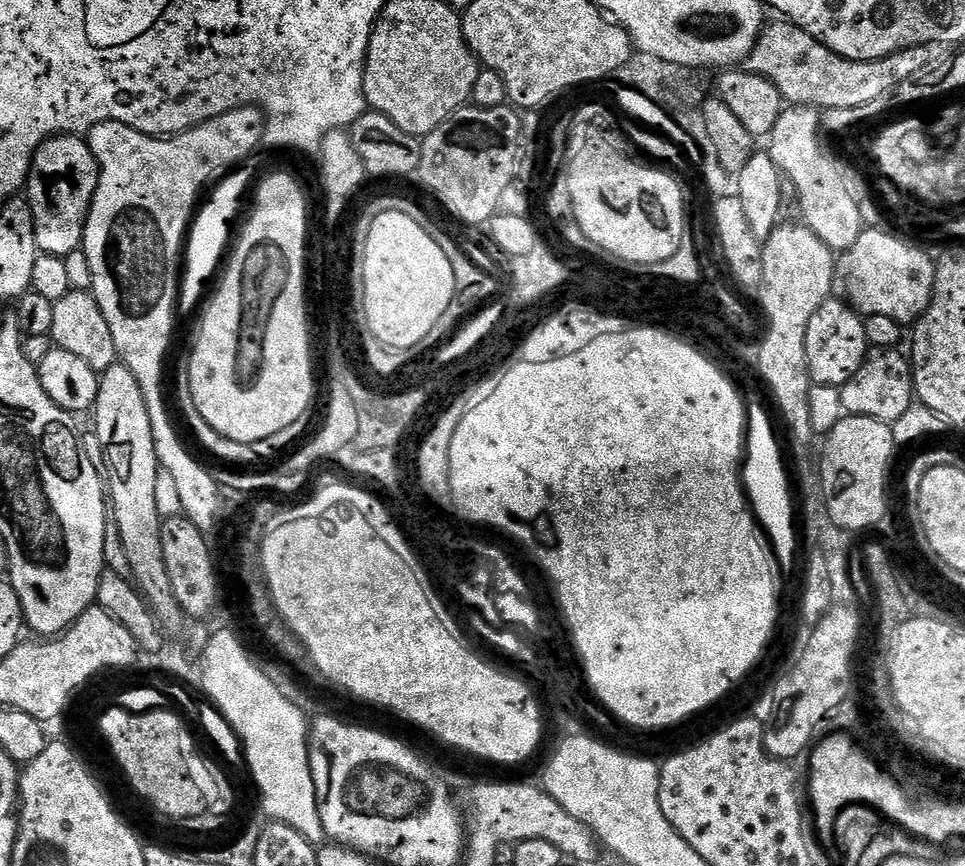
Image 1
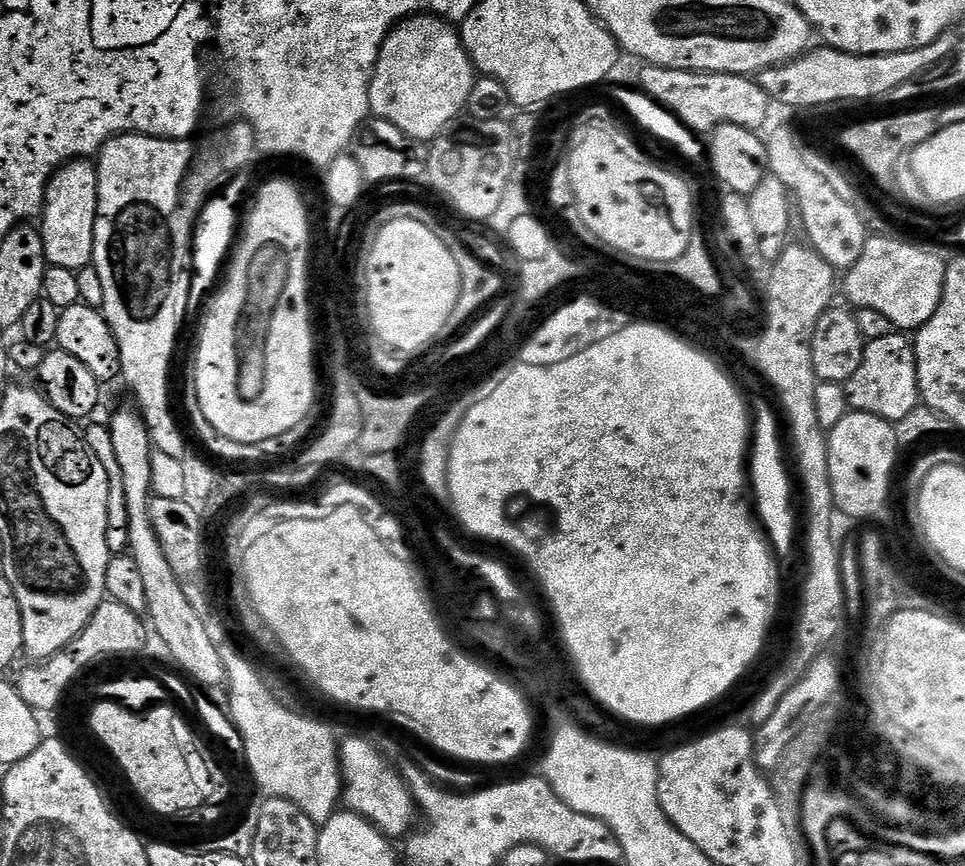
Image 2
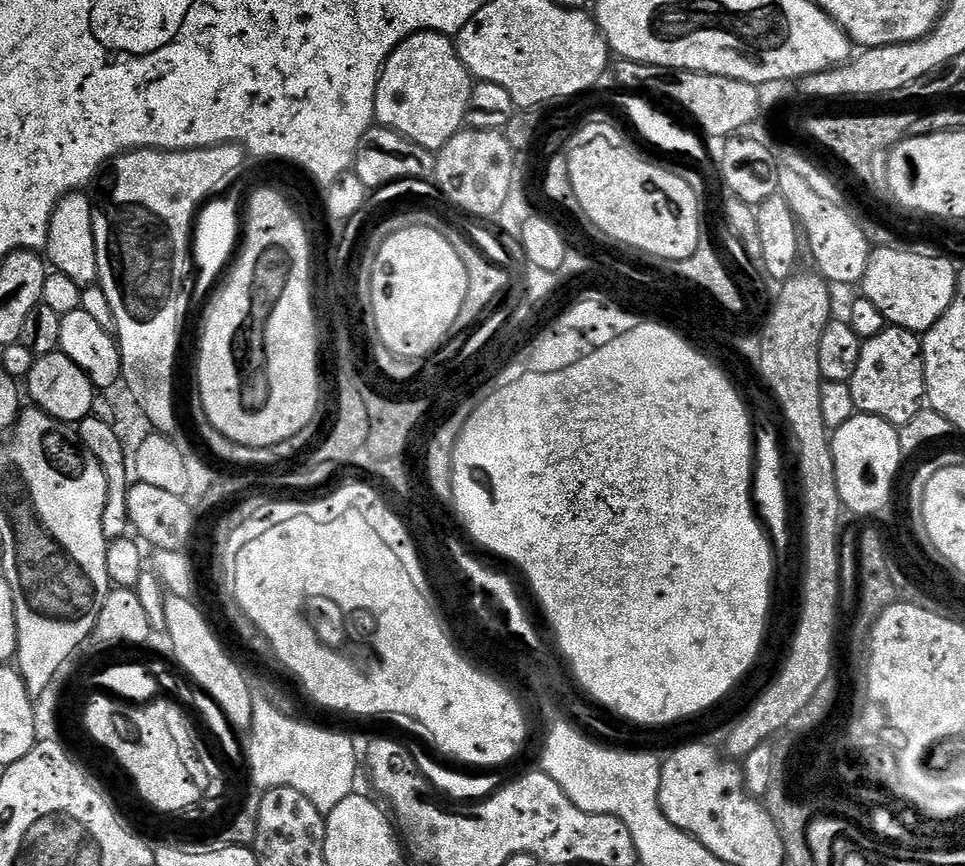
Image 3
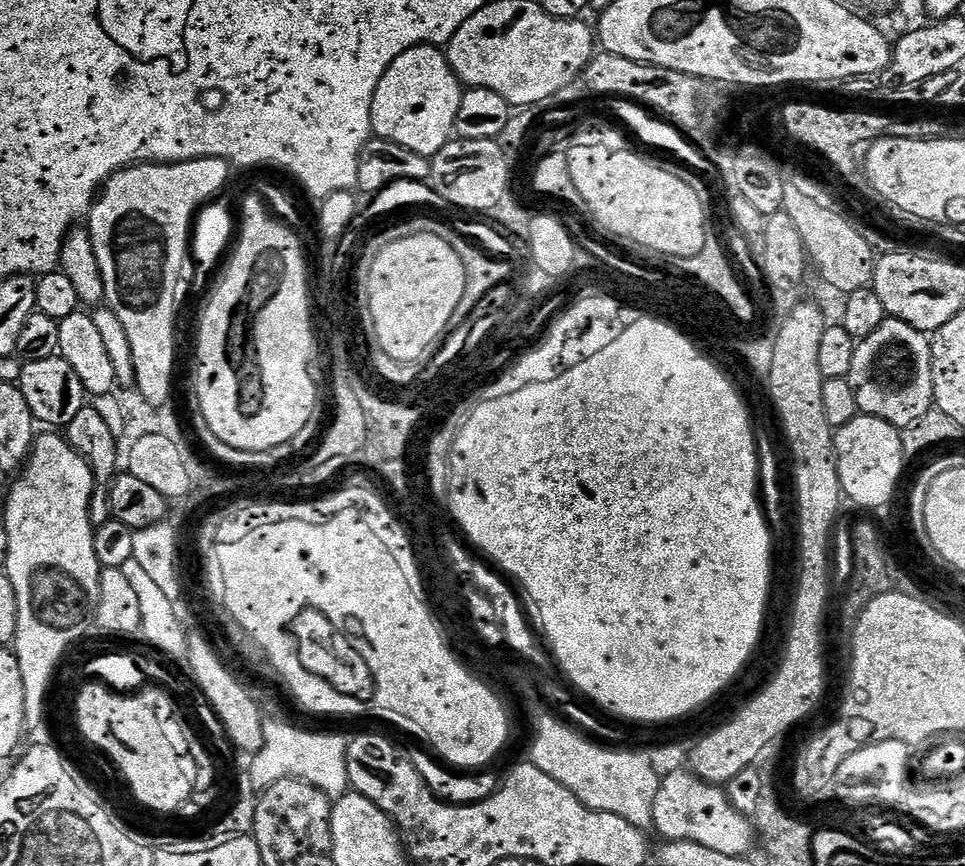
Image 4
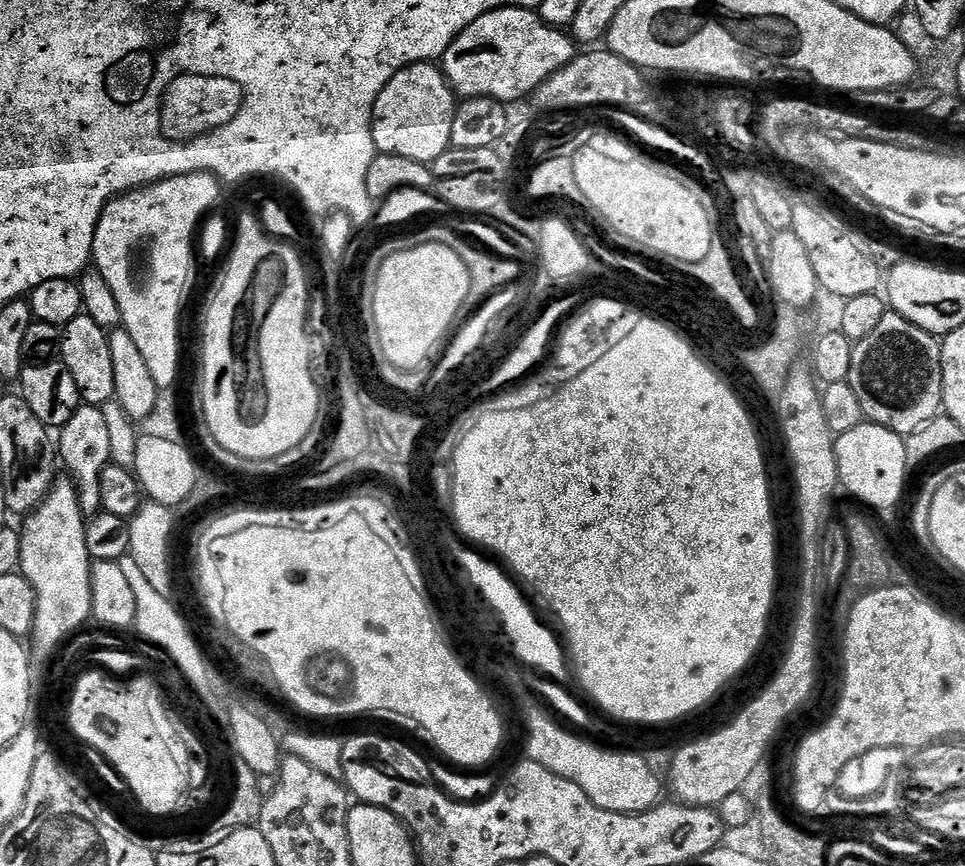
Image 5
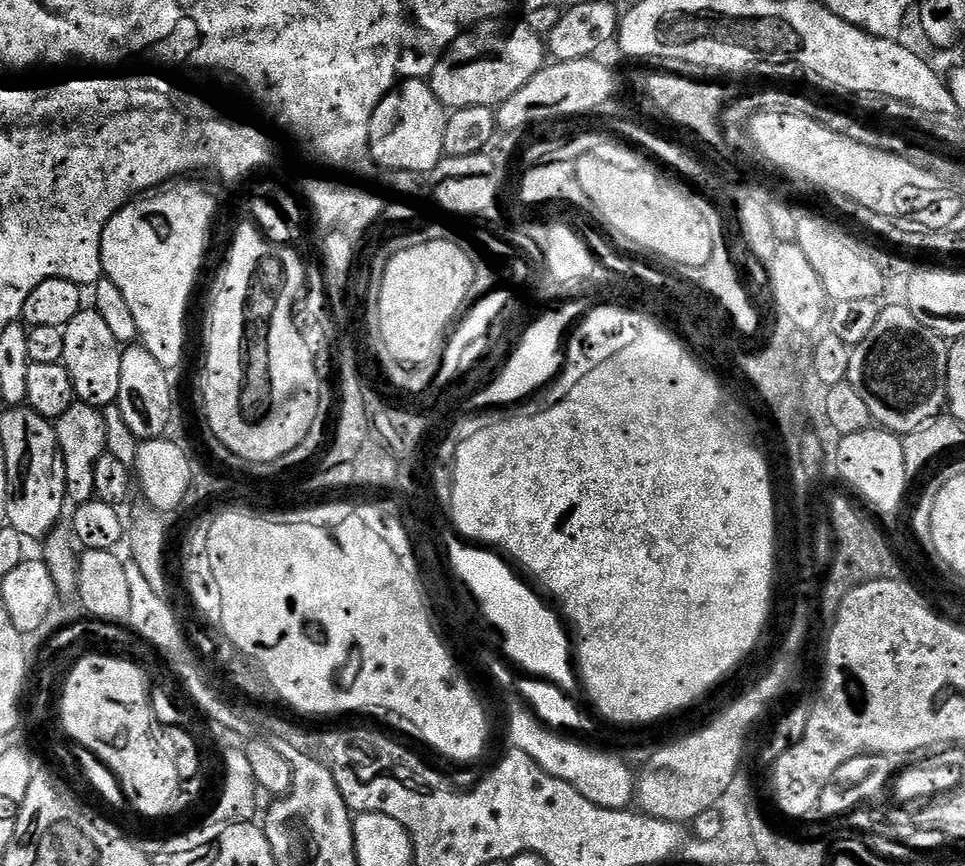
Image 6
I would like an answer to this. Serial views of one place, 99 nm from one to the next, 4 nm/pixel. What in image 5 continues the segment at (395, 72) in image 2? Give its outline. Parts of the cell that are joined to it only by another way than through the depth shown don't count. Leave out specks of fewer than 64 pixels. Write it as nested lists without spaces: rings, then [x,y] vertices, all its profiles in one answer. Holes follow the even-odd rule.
[[[435,63],[411,64],[398,70],[374,102],[372,137],[377,153],[398,154],[398,158],[410,158],[431,166],[452,147],[457,103],[452,85]]]

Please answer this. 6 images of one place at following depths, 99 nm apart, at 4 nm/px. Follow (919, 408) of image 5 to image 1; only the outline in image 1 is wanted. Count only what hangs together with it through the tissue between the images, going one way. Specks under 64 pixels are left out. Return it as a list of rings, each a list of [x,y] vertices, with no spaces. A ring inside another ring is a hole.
[[[899,347],[872,348],[862,362],[858,374],[850,378],[839,388],[842,394],[842,406],[849,416],[865,416],[874,418],[883,424],[893,424],[910,410],[914,403],[914,389],[912,387],[912,361],[907,355],[900,353]]]

